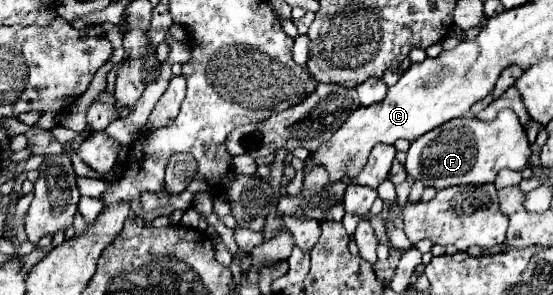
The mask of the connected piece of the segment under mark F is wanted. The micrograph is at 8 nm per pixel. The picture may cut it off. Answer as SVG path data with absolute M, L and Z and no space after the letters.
M502 110L492 122L476 118L448 120L440 128L426 132L420 140L410 144L406 152L406 172L410 178L420 180L424 186L444 188L458 184L486 184L494 182L498 170L524 170L530 158L530 142L518 120L510 110Z

